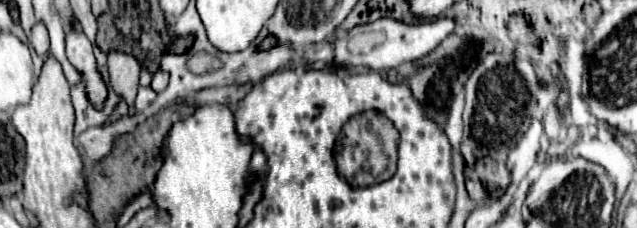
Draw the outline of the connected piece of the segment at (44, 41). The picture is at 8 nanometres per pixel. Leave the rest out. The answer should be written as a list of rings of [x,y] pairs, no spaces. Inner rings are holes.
[[[42,21],[34,23],[32,35],[30,35],[30,43],[32,43],[32,47],[36,49],[38,55],[46,55],[46,53],[48,53],[48,49],[50,49],[50,43],[48,43],[48,29],[46,29],[46,25],[44,25]]]

